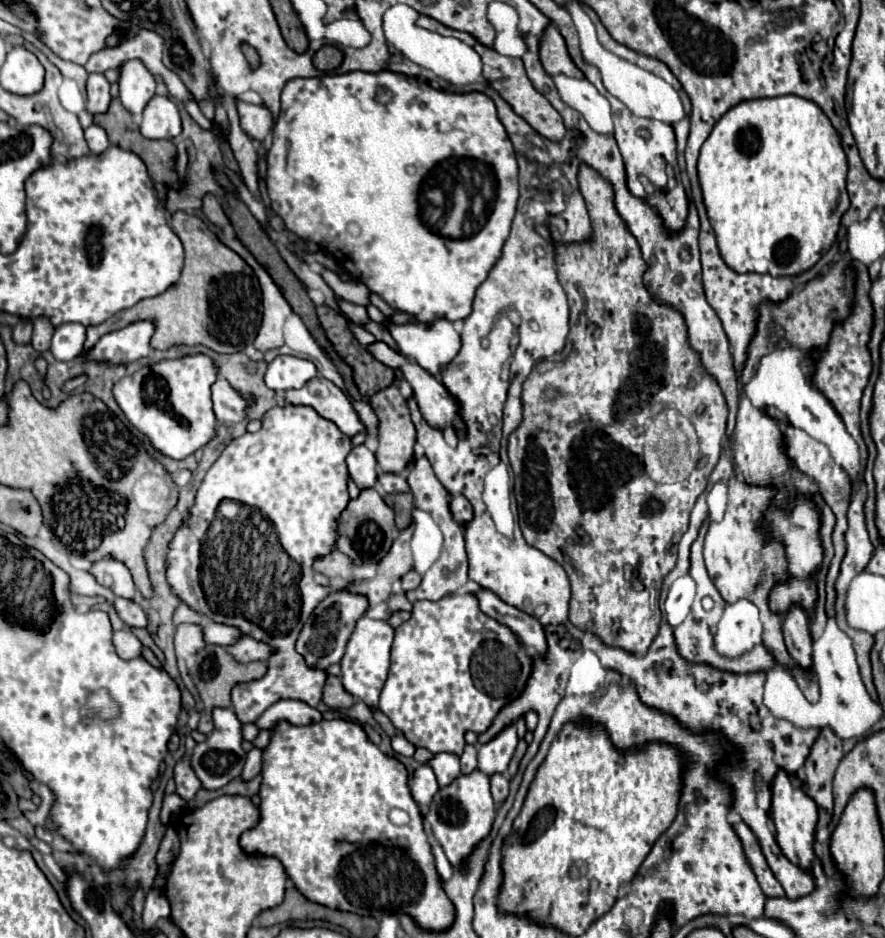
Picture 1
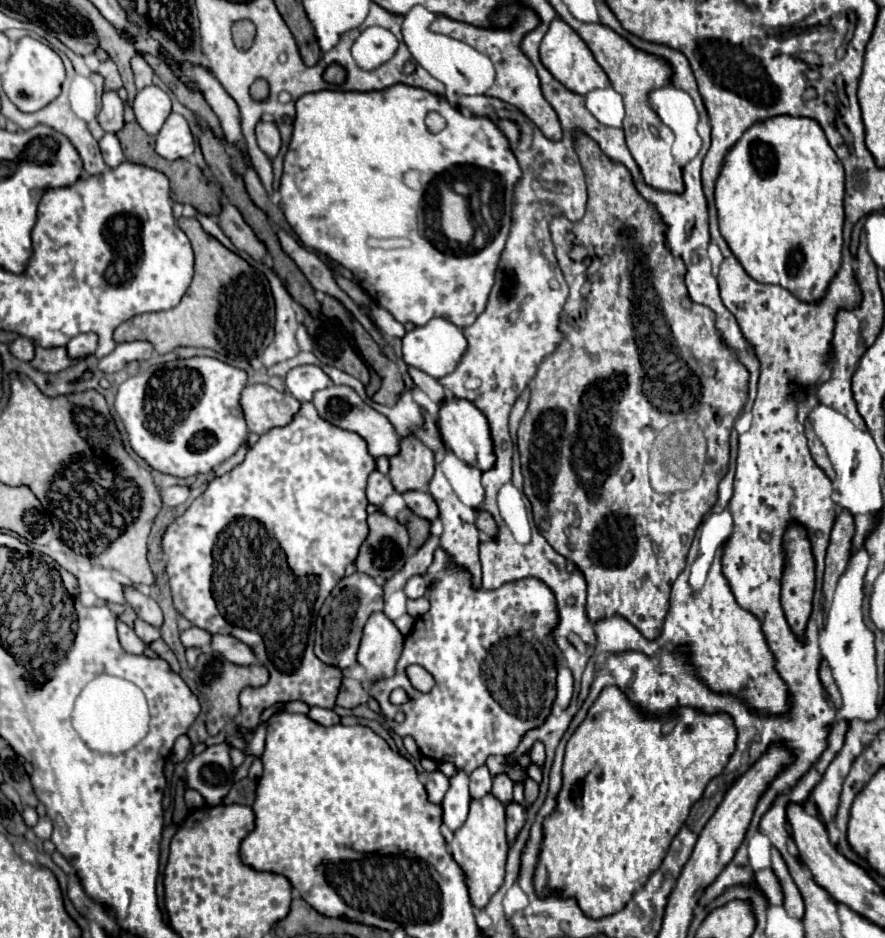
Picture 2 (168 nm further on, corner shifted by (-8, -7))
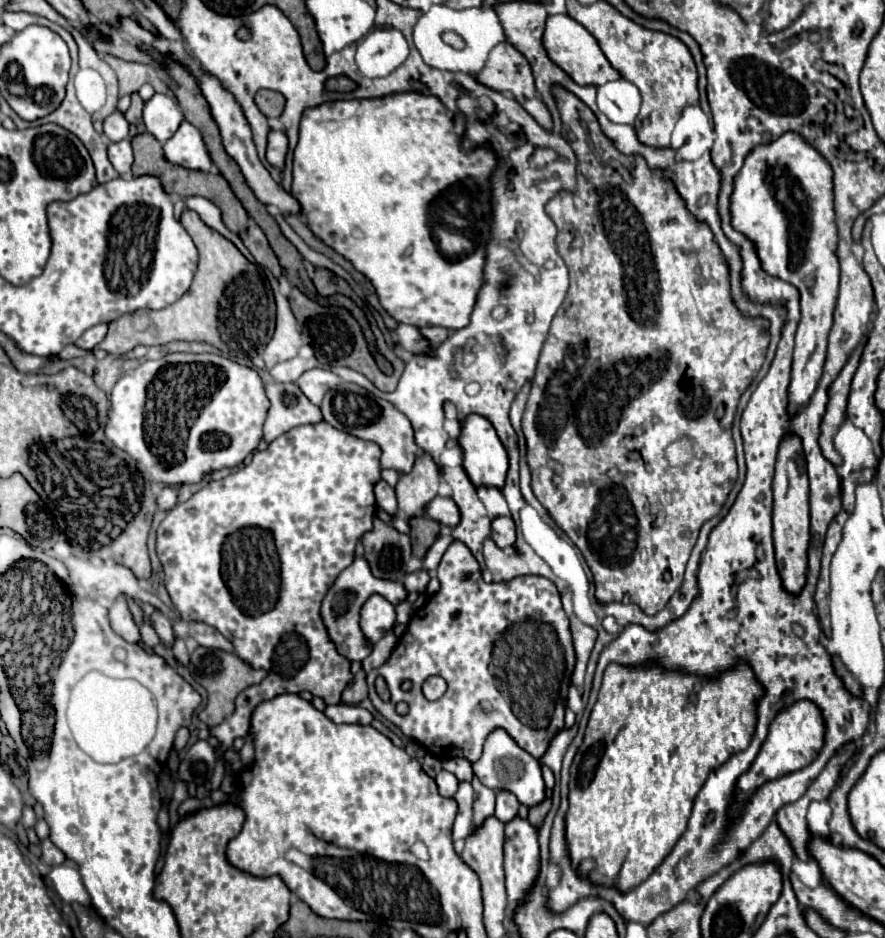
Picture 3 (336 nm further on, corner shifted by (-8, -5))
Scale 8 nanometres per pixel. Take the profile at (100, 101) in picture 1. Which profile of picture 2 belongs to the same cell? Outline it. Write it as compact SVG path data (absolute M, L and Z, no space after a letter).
M104 92L102 110L98 114L98 122L104 132L118 132L124 126L124 102L116 92Z

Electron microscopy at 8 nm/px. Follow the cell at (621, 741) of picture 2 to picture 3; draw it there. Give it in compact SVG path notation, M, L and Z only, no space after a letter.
M742 662L720 678L666 672L658 666L608 666L584 732L584 742L570 768L570 808L564 822L572 866L578 868L584 860L592 858L596 874L588 876L590 882L612 886L622 894L644 882L686 830L694 798L708 774L722 766L732 752L736 754L748 748L756 724L754 704L760 694L762 686L756 682L752 670Z

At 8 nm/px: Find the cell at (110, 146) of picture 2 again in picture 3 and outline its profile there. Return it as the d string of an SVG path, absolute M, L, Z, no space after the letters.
M120 140L120 142L110 142L108 144L108 158L110 164L116 168L116 172L120 176L130 174L130 166L132 166L132 148L130 148L130 140Z

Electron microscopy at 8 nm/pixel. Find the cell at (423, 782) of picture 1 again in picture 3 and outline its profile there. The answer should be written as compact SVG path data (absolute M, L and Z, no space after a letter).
M442 770L434 780L436 780L436 784L438 784L438 792L440 792L444 798L454 796L454 792L456 792L456 788L458 788L458 780L456 780L456 776L454 776L452 772Z

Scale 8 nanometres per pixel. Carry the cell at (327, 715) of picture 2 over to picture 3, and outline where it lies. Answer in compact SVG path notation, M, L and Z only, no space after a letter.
M336 704L336 706L326 706L324 714L336 722L336 724L370 724L372 714L364 710L362 706L348 706L348 704Z

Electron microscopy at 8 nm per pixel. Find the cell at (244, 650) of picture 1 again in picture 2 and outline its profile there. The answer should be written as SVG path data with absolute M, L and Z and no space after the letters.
M214 634L212 642L210 642L210 648L220 652L226 660L230 660L234 664L240 664L240 666L248 666L248 664L256 662L256 656L252 654L252 650L244 642L236 640L234 636Z

